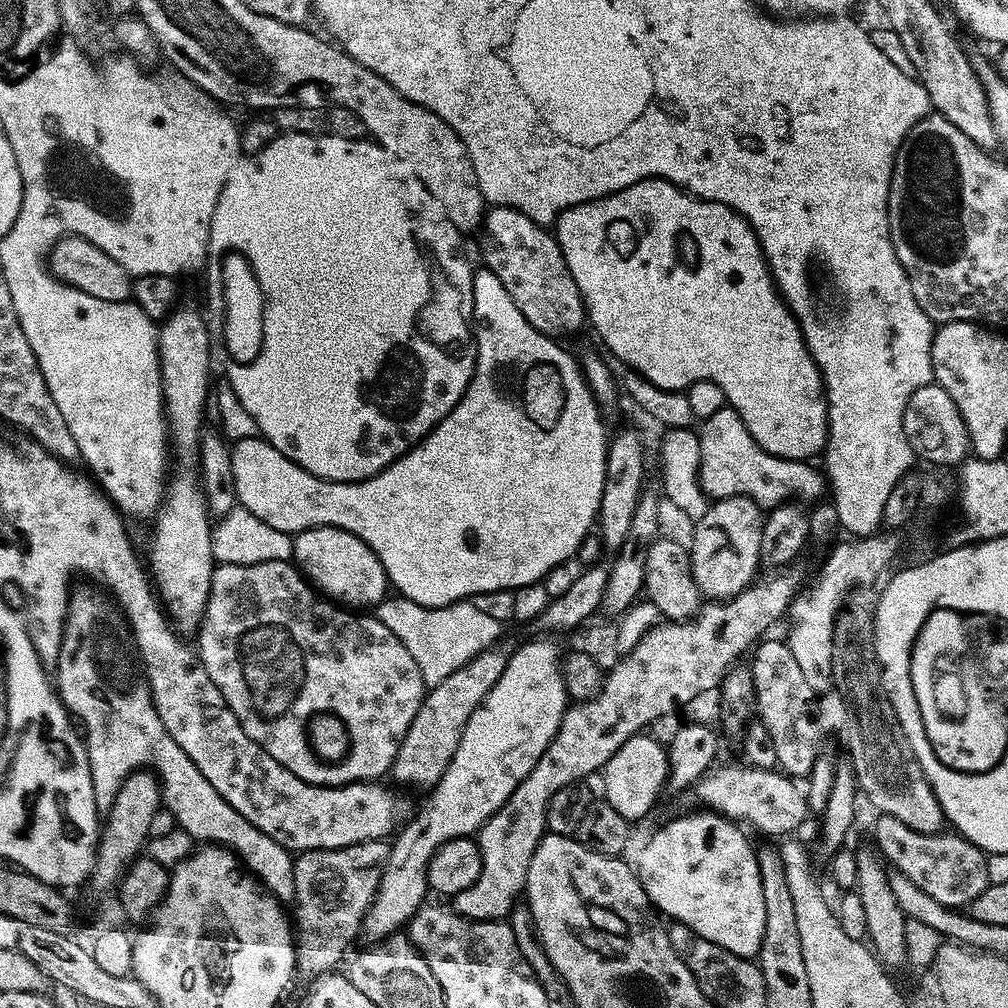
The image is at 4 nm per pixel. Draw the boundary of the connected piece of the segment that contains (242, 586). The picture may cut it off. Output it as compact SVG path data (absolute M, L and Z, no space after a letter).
M287 560L278 562L258 562L250 566L237 564L221 564L212 569L212 585L208 595L208 606L204 611L204 618L198 629L198 655L204 664L206 674L210 674L210 682L222 690L222 698L234 710L242 730L270 754L290 774L302 778L308 784L321 784L324 788L337 788L343 784L359 784L361 782L376 782L389 775L399 746L410 729L414 716L418 714L426 693L426 685L418 670L418 662L410 655L410 650L382 626L372 614L357 614L344 606L337 606L333 601L325 598L317 589L304 579L299 568Z

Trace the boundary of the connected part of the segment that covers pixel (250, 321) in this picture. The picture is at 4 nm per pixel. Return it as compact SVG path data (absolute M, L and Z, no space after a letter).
M208 254L210 268L213 272L205 271L204 284L208 287L208 296L216 304L224 304L224 344L228 347L228 360L233 364L252 364L254 358L263 355L263 347L267 343L266 315L267 295L262 281L254 274L254 266L246 259L244 254L236 256L236 260L228 260L228 266L224 270L226 260L214 258L220 254Z

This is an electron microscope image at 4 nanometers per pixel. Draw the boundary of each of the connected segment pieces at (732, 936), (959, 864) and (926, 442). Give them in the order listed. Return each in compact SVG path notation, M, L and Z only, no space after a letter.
M700 810L680 816L660 828L640 852L638 875L648 899L661 913L685 924L702 938L722 946L739 956L755 957L762 946L762 930L766 930L766 902L762 898L762 878L756 861L757 849L744 837L739 823L716 811Z
M877 815L875 819L879 855L884 855L895 871L906 874L914 886L926 890L930 898L942 902L947 908L964 910L974 902L974 898L978 898L978 894L982 894L982 890L988 888L988 856L963 836L944 836L943 831L922 834L918 830L910 830L910 826L898 822L898 818Z
M935 382L919 387L910 396L903 411L903 433L906 434L907 444L913 455L929 460L932 464L954 464L960 466L969 455L968 431L958 408L946 394L946 390Z

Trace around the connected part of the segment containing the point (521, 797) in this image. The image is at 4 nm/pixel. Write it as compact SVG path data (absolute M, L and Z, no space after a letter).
M785 566L771 574L773 576L761 575L732 599L705 603L702 611L693 619L656 624L642 637L638 646L634 646L634 650L623 653L620 661L612 669L607 669L603 684L595 696L573 703L565 710L558 734L554 734L550 746L544 751L542 758L538 758L534 770L530 770L530 774L526 774L526 778L518 782L514 794L510 794L504 805L480 827L478 843L481 870L476 884L455 896L454 911L458 915L468 920L503 921L517 903L516 895L524 892L530 858L534 858L534 850L546 834L544 815L552 795L560 788L583 781L583 776L588 776L591 772L599 773L604 763L616 753L618 746L622 746L622 742L647 729L658 718L673 715L679 704L688 704L691 700L698 699L703 692L715 693L723 682L724 675L735 665L732 663L744 651L748 652L775 620L785 619L793 600L801 591L800 572L796 566Z

